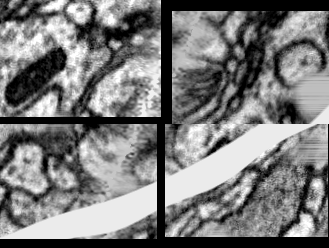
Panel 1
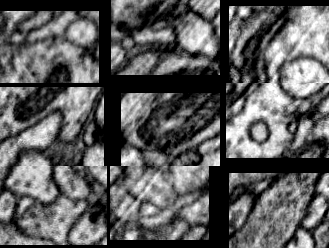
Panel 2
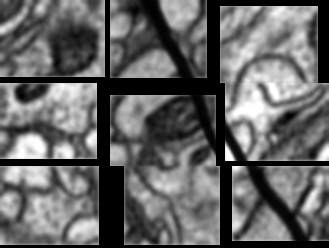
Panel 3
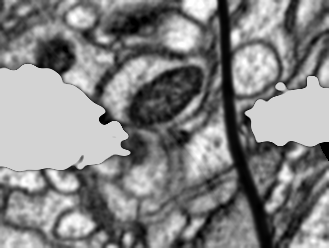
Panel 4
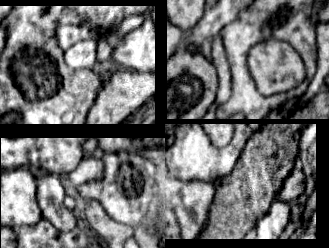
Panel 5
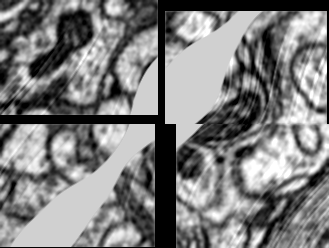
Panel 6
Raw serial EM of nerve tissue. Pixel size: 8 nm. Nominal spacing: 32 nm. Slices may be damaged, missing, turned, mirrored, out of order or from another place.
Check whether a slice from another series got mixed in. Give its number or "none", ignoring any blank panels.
none

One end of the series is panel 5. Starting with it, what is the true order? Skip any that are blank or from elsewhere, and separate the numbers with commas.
5, 3, 6, 4, 2, 1

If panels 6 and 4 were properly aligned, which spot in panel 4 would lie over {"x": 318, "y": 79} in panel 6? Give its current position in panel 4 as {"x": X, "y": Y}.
{"x": 247, "y": 71}

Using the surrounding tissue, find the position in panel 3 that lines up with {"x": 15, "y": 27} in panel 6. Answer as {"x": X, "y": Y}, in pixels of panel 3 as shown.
{"x": 9, "y": 43}

